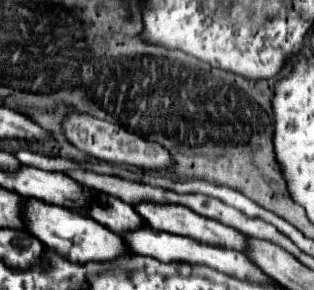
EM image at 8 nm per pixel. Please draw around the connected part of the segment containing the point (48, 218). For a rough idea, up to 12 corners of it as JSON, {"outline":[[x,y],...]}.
{"outline":[[25,198],[25,228],[73,262],[127,246],[85,214]]}

